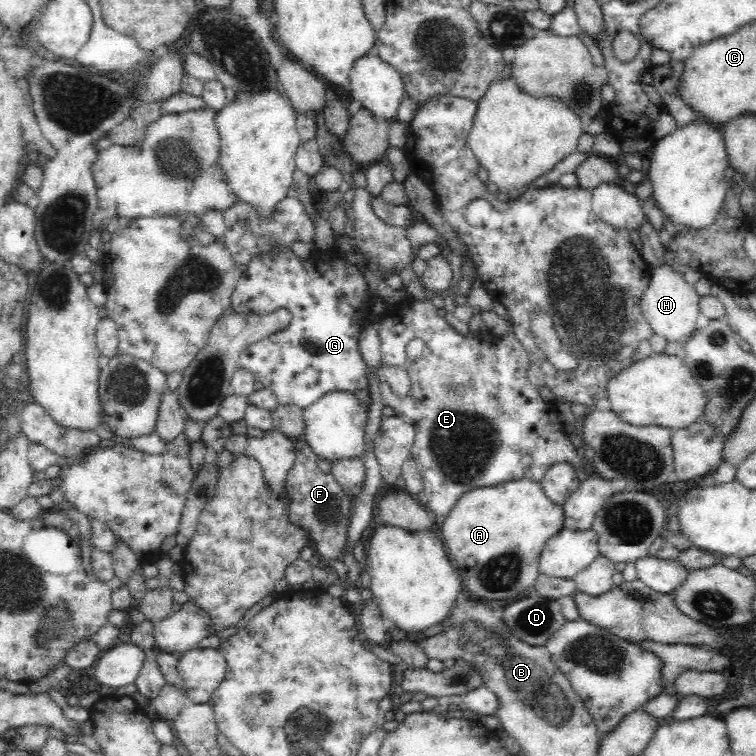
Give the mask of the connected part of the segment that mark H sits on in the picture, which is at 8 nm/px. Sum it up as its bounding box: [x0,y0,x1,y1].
[641,263,701,346]

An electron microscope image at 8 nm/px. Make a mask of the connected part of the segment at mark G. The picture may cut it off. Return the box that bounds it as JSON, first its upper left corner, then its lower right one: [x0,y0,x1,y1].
[231,247,375,409]

